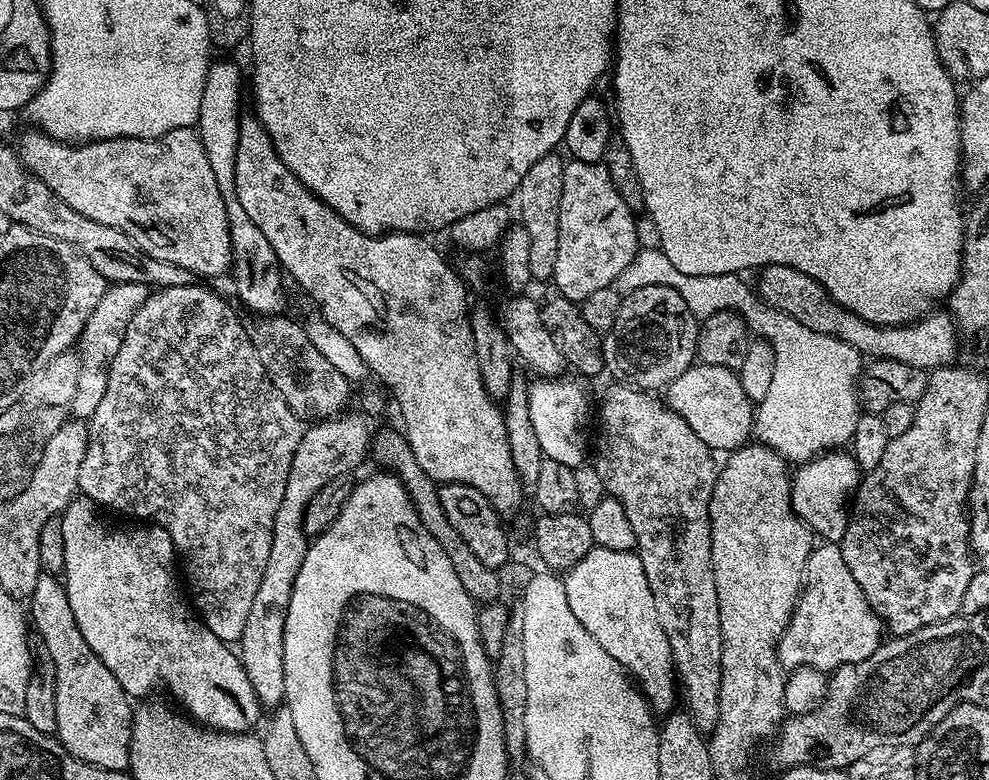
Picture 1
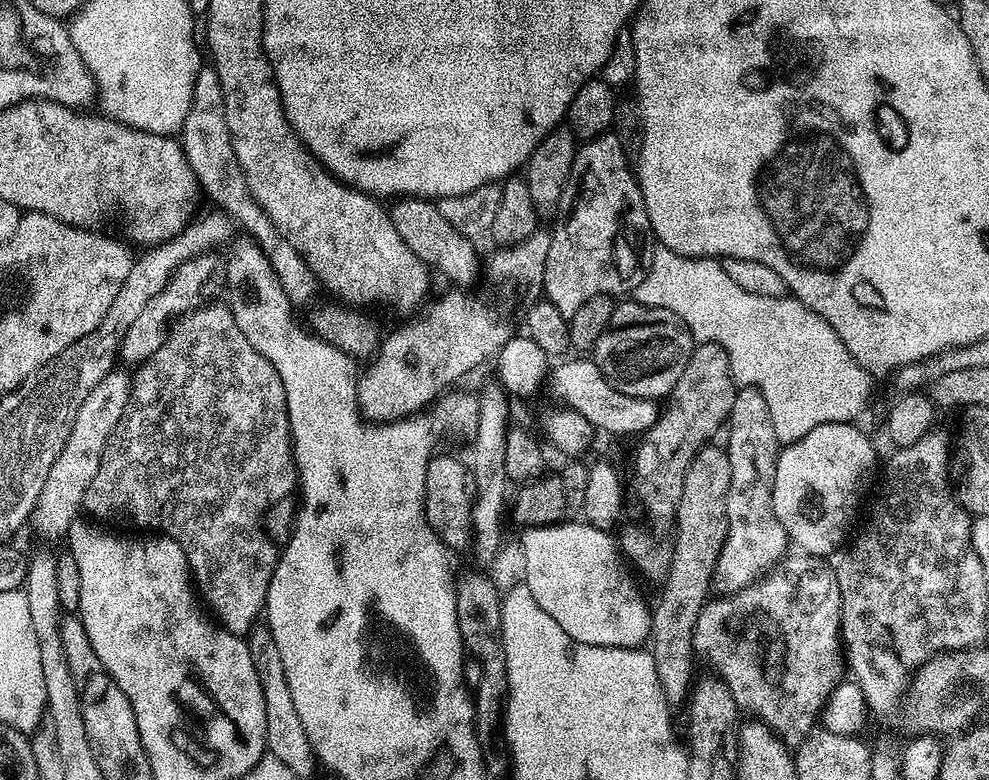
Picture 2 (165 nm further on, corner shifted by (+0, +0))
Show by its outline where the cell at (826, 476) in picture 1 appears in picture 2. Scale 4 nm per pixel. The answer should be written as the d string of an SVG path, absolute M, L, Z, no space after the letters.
M852 422L814 426L810 434L787 445L776 457L774 510L788 531L789 541L795 547L797 544L801 553L831 557L831 552L835 553L849 539L864 491L873 487L872 475L878 472L876 448L871 438L856 426Z

